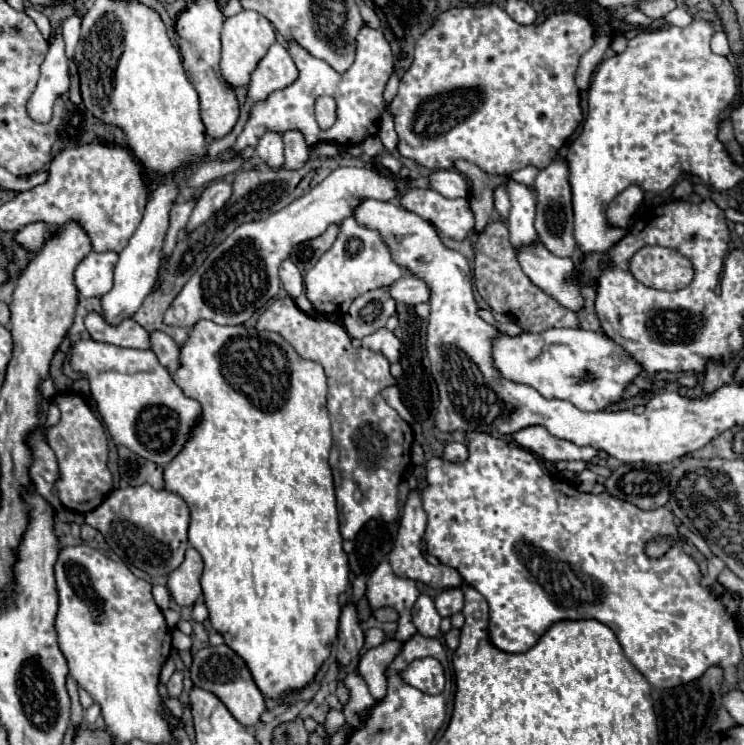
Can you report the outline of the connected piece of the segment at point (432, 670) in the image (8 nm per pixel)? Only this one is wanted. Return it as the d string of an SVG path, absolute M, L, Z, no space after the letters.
M420 658L414 660L402 674L408 684L426 692L426 694L440 694L444 688L444 670L438 660L434 658Z

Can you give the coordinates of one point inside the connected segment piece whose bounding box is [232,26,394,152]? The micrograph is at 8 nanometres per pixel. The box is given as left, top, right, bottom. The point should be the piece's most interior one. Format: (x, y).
(358, 93)

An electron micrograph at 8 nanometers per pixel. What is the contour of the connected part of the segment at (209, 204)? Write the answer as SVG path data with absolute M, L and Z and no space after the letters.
M216 180L212 184L206 186L206 190L200 194L198 204L188 220L186 230L192 230L194 226L200 226L202 222L206 222L216 210L220 210L232 196L232 184L226 180Z

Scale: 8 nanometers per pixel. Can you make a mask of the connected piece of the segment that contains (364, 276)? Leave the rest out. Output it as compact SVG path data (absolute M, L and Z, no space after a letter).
M354 216L346 218L340 224L340 234L332 248L314 264L314 268L304 276L306 298L312 302L314 310L320 314L346 314L350 304L362 296L384 284L394 284L402 278L402 266L398 266L392 258L392 252L378 230L358 224Z

